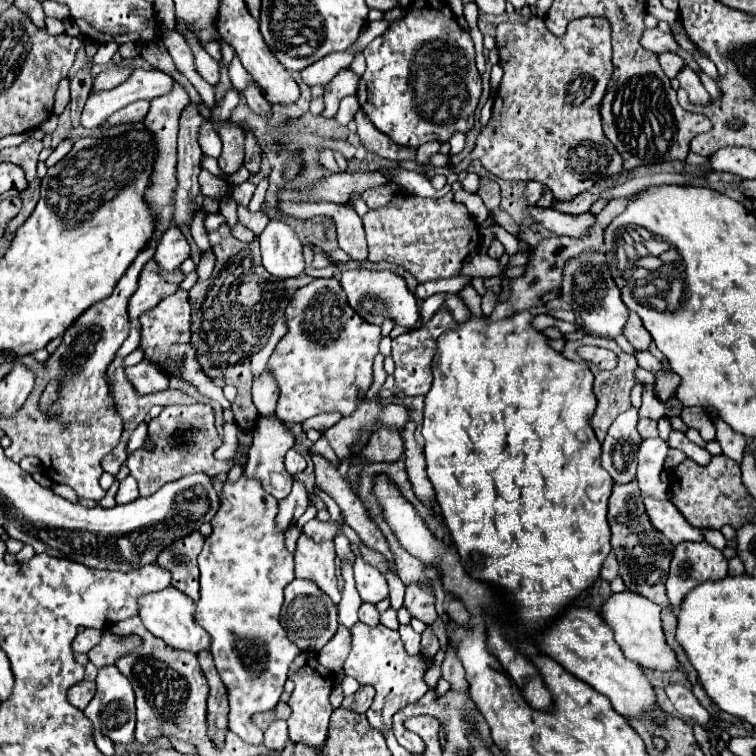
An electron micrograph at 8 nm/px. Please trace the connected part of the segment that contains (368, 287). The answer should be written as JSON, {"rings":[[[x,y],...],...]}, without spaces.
{"rings":[[[350,269],[340,275],[340,285],[348,295],[350,307],[368,323],[382,325],[384,319],[394,319],[396,325],[412,327],[420,319],[416,297],[408,291],[404,279],[392,271],[370,271],[370,269]]]}

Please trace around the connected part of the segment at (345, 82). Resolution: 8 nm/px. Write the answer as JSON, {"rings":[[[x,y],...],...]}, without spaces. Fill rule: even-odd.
{"rings":[[[344,69],[344,71],[340,71],[340,73],[326,85],[322,117],[332,119],[332,117],[336,115],[340,101],[342,101],[346,95],[354,95],[354,93],[356,93],[356,89],[358,89],[358,79],[360,79],[360,77],[358,77],[352,69]]]}

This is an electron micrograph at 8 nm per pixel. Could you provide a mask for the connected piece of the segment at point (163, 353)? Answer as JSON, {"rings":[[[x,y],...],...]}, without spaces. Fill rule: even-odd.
{"rings":[[[184,289],[176,291],[176,295],[170,295],[162,303],[158,303],[158,307],[154,307],[152,311],[146,311],[144,315],[140,315],[140,349],[144,351],[144,359],[158,365],[158,369],[164,371],[166,375],[180,377],[186,383],[194,385],[200,395],[214,399],[216,403],[222,405],[222,409],[230,409],[230,403],[226,401],[222,389],[218,389],[212,383],[212,379],[204,375],[202,365],[198,363],[196,349],[190,341],[190,335],[192,335],[192,331],[190,331],[190,301],[188,301],[188,291],[184,291]]]}

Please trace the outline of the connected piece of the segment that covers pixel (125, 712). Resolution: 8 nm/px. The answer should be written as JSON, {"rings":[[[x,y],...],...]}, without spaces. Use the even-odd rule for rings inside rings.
{"rings":[[[104,665],[96,675],[96,697],[84,709],[84,715],[92,721],[96,729],[106,733],[114,743],[132,743],[134,741],[134,725],[136,725],[136,707],[134,707],[134,691],[128,679],[116,671],[114,665]]]}

